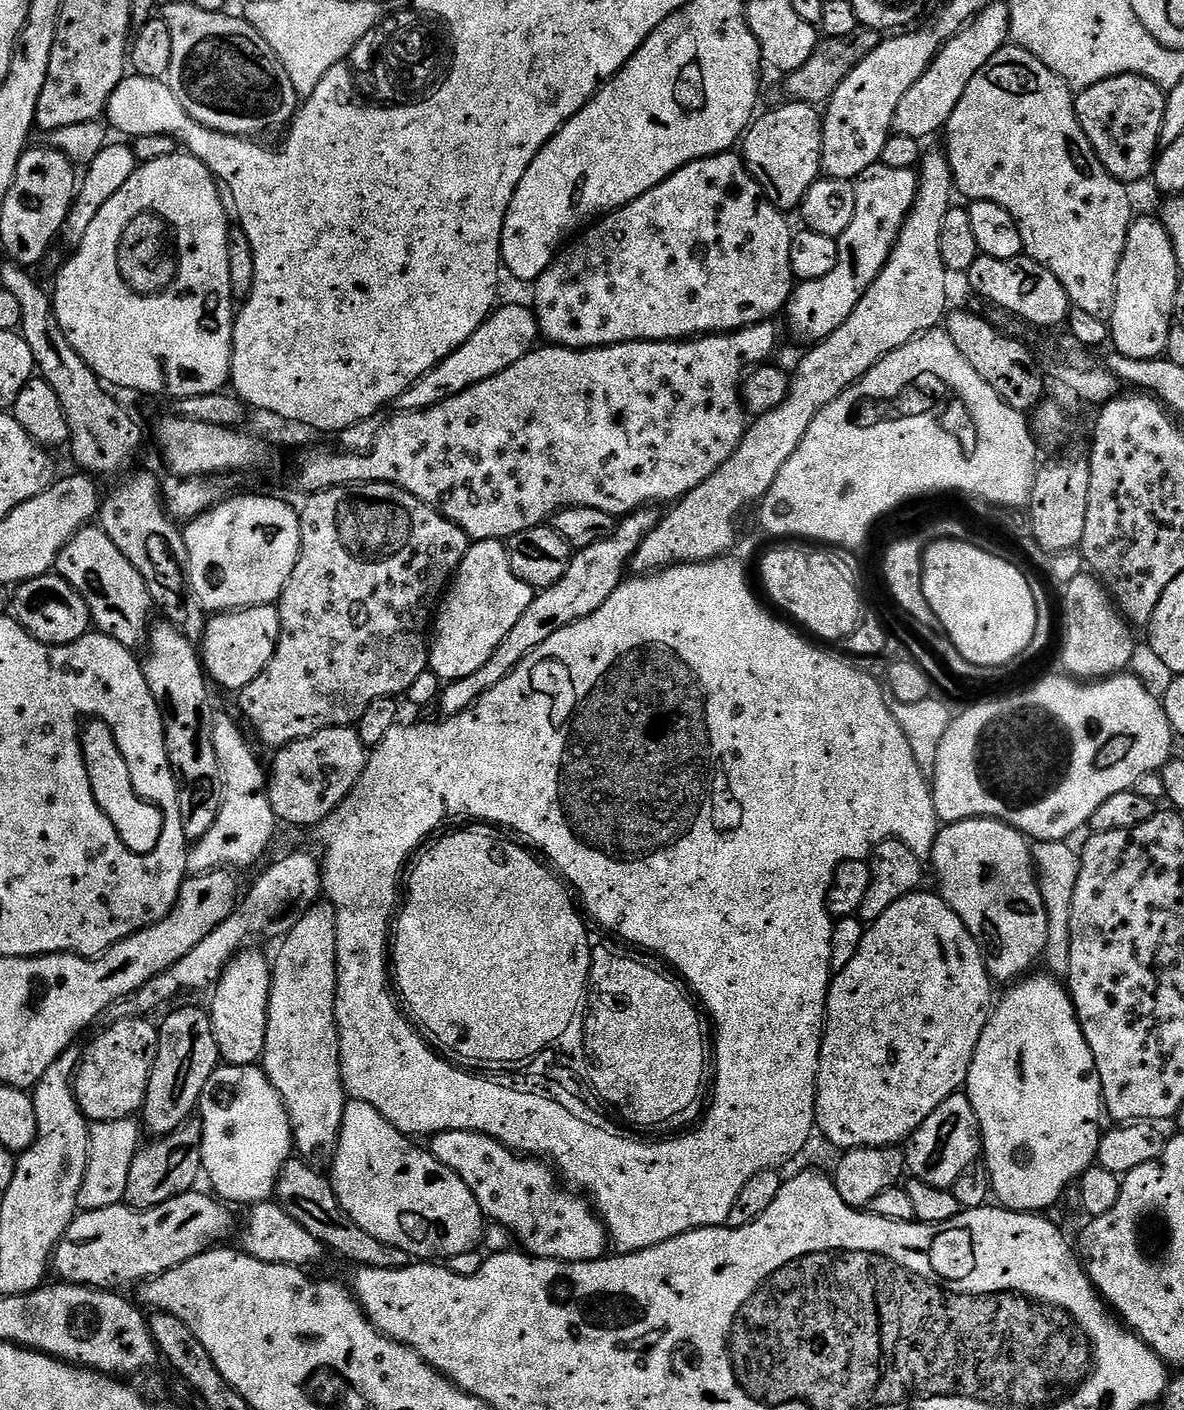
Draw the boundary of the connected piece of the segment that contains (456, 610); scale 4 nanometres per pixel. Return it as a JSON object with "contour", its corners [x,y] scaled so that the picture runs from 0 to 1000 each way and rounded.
{"contour":[[[404,383],[396,385],[395,391],[386,401],[367,437],[361,461],[363,476],[373,484],[381,484],[407,475],[414,464],[421,461],[421,455],[434,447],[434,441],[441,438],[450,422],[450,417],[431,404],[427,384]]]}

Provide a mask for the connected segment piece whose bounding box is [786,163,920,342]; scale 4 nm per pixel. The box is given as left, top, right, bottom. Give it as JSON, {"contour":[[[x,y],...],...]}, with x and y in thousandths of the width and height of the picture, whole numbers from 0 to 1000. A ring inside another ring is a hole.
{"contour":[[[742,116],[735,118],[722,128],[723,132],[723,151],[721,157],[715,160],[713,165],[708,169],[708,189],[698,194],[698,197],[688,197],[687,199],[675,199],[669,205],[669,210],[666,212],[664,222],[666,221],[666,230],[672,238],[677,238],[682,243],[692,243],[697,241],[718,223],[721,223],[721,217],[728,214],[728,209],[735,206],[735,203],[742,197],[742,194],[748,189],[752,183],[753,176],[760,165],[760,161],[765,157],[769,149],[774,143],[774,135],[777,128],[771,120],[755,121],[755,118],[748,118]]]}

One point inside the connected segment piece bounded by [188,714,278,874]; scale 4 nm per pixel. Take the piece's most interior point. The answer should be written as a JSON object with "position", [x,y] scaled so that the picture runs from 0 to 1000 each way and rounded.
{"position":[207,587]}

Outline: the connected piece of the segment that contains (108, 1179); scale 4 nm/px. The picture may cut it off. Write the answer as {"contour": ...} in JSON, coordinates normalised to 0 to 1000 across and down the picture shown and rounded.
{"contour":[[[95,794],[81,796],[74,801],[74,826],[71,833],[71,840],[66,844],[66,855],[70,859],[83,859],[88,856],[105,854],[106,838],[110,838],[110,827],[120,813],[117,796]]]}

